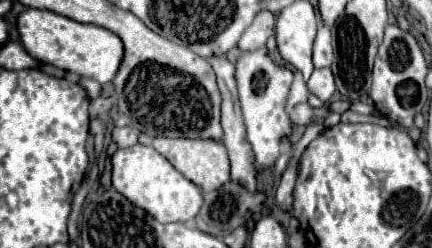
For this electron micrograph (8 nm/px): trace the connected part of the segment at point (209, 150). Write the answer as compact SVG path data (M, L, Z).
M156 137L152 141L152 147L164 155L186 179L200 185L202 191L214 191L216 187L222 187L226 181L230 181L230 161L228 153L222 141L216 139L168 139L168 137Z

